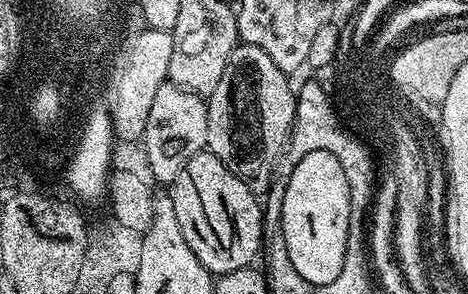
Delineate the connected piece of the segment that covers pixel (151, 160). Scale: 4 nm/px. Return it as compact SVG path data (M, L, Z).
M165 81L158 93L154 93L154 105L150 105L150 117L146 117L142 146L148 158L148 167L152 170L151 178L171 185L178 173L182 173L186 161L208 146L208 105L205 96Z

